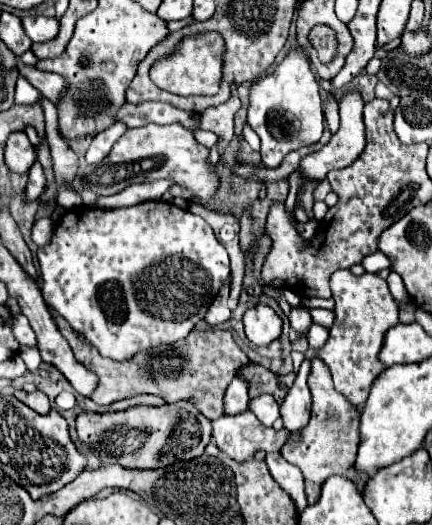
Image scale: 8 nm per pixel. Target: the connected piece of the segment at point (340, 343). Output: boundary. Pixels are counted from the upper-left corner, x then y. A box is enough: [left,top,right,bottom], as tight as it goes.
[304,270,400,404]

